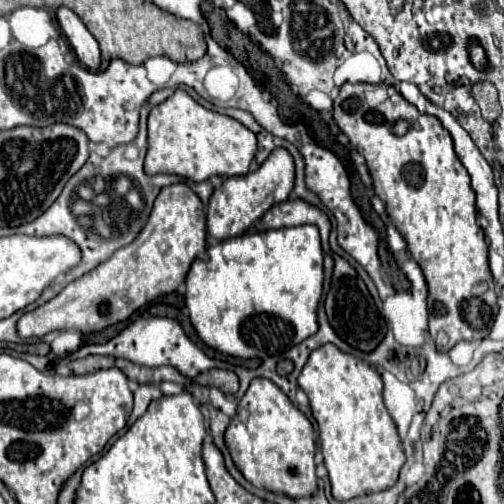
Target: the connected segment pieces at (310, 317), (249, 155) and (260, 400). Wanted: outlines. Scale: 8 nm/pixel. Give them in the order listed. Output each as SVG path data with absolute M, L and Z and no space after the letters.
M313 224L277 228L221 240L207 248L207 260L195 260L187 274L185 304L199 338L223 354L237 358L281 356L319 330L317 308L323 294L323 248Z
M175 90L165 102L151 108L147 118L147 174L177 174L195 182L211 176L247 174L257 152L255 134L241 122L203 108L185 90Z
M255 378L249 384L225 432L225 442L235 466L255 488L279 492L289 498L307 498L317 490L313 424L267 378Z

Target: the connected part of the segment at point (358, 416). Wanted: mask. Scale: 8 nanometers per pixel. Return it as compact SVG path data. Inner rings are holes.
M323 344L311 352L297 382L307 392L313 418L319 426L321 452L333 498L349 500L393 486L405 464L405 454L397 426L383 404L381 374L335 344Z

